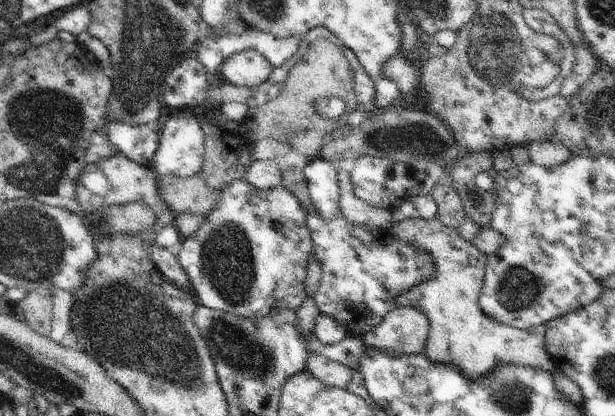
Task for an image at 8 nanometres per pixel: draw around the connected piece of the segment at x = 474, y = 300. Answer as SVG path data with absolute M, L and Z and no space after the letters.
M415 217L391 226L388 232L434 256L434 276L396 298L400 308L419 309L428 316L430 329L423 352L433 364L454 366L469 381L488 377L498 365L532 366L554 372L558 365L547 352L545 324L528 330L516 329L494 321L481 310L478 298L484 283L487 256L465 240L457 229L445 226L436 218Z

